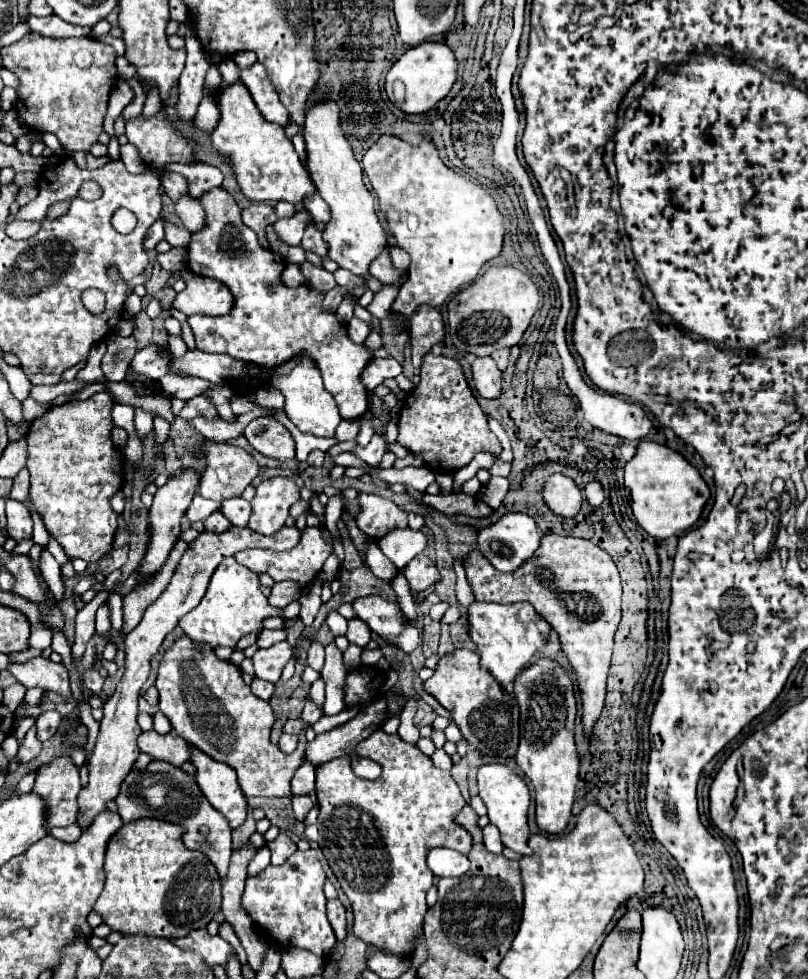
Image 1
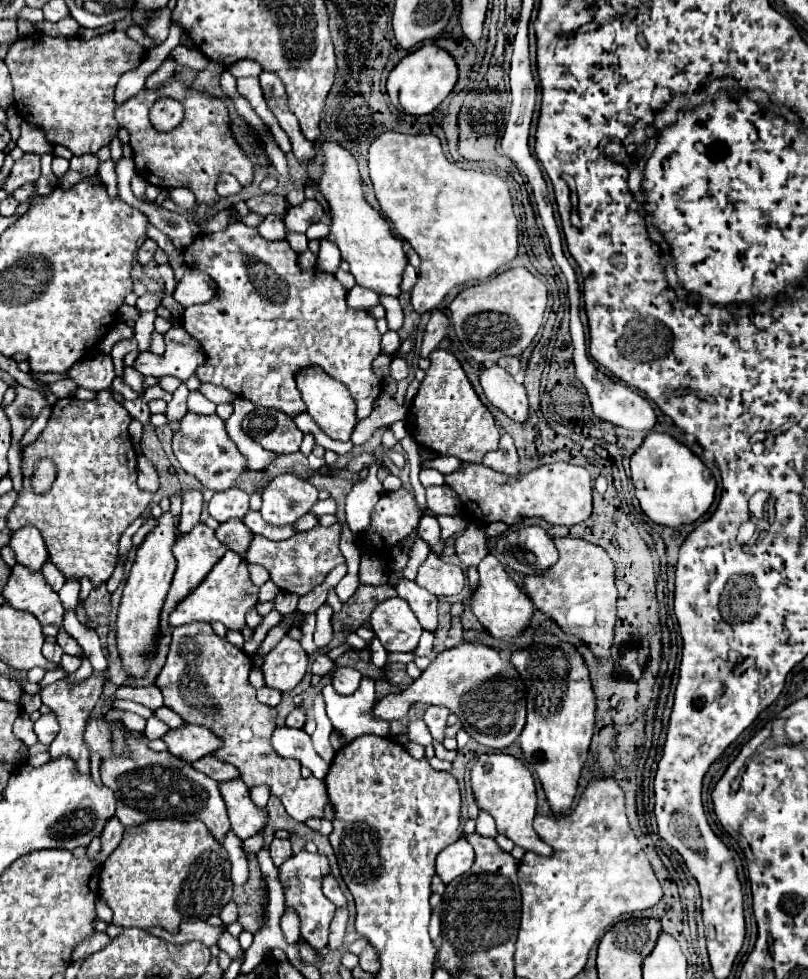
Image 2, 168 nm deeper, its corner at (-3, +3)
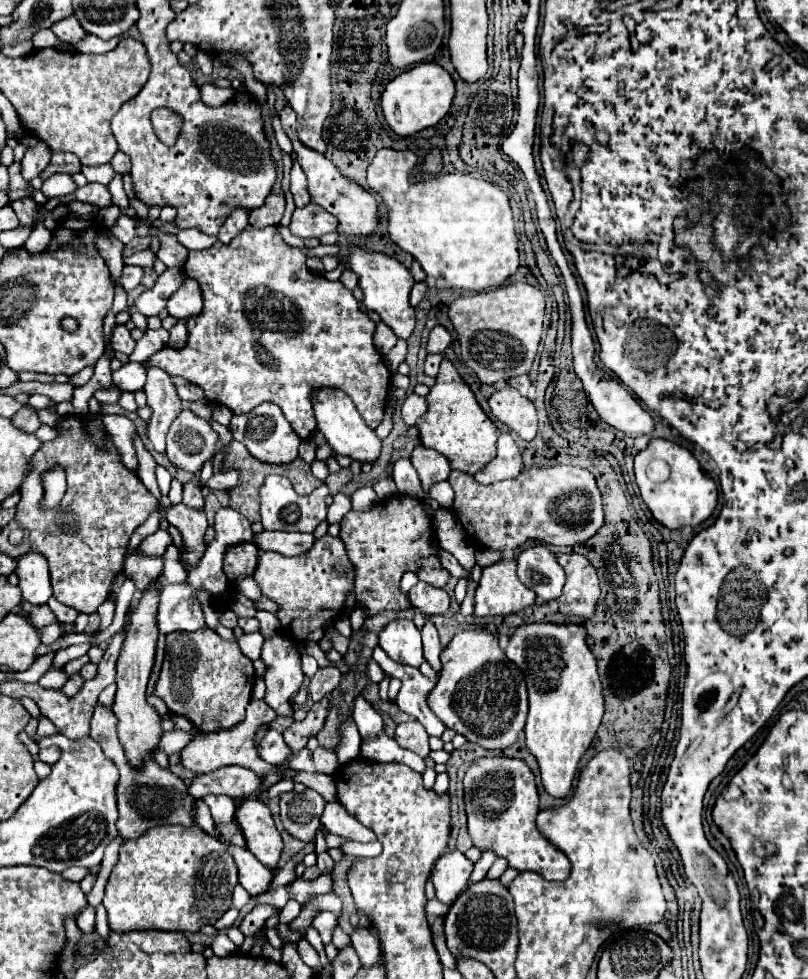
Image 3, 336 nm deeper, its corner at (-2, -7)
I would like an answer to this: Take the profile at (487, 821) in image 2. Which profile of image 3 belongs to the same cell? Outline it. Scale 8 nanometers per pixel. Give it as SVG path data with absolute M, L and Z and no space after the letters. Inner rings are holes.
M484 854L476 864L474 864L474 870L472 870L472 878L470 878L470 882L460 890L460 892L466 892L472 884L476 884L476 882L480 882L484 876L486 876L486 872L488 872L488 868L492 866L492 862L496 860L496 856L494 854Z

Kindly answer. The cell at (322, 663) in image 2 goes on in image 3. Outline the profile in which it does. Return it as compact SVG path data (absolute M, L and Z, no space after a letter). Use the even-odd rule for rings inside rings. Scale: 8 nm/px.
M320 668L312 678L310 678L310 696L314 702L320 702L328 692L332 692L340 684L342 674L338 668Z

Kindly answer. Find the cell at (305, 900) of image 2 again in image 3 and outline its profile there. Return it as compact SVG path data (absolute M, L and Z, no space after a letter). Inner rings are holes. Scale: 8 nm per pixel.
M320 912L320 914L314 918L314 928L320 932L324 944L330 942L332 930L334 930L334 926L338 924L338 916L340 916L340 914L334 914L334 912Z

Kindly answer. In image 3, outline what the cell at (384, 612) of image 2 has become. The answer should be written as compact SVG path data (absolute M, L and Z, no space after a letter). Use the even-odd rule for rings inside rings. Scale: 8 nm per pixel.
M394 620L380 632L380 648L396 662L420 666L424 662L422 656L422 640L420 630L412 620Z

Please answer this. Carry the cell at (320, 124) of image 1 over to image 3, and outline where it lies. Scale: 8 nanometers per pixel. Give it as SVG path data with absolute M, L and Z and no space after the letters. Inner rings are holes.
M352 248L352 254L350 254L346 266L360 276L358 284L364 290L366 308L378 312L382 322L388 328L392 328L392 332L398 338L406 340L414 332L414 324L416 324L414 308L410 306L410 292L412 292L412 286L414 286L414 278L410 274L410 270L404 264L400 264L398 260L394 260L386 254L372 252L368 248Z

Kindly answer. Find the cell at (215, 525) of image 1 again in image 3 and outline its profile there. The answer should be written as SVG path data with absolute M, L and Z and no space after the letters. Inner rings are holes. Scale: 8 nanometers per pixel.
M244 542L244 546L234 546L224 558L224 574L230 582L240 582L246 576L252 576L258 564L258 546Z

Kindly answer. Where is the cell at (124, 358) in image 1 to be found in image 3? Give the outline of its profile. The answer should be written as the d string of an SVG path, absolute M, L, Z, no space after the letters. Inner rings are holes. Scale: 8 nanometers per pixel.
M116 326L112 334L112 348L124 354L130 354L134 350L134 340L130 336L130 330L126 326Z

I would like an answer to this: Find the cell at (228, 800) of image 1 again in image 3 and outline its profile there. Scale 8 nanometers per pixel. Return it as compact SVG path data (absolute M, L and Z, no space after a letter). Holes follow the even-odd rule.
M242 802L236 808L236 820L244 830L246 848L270 870L282 856L282 838L274 826L270 808L264 802Z

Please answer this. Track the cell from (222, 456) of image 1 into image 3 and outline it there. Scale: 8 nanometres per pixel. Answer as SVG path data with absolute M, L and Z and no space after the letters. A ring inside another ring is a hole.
M182 410L170 426L166 454L174 466L194 474L212 456L216 438L218 434L208 420Z

